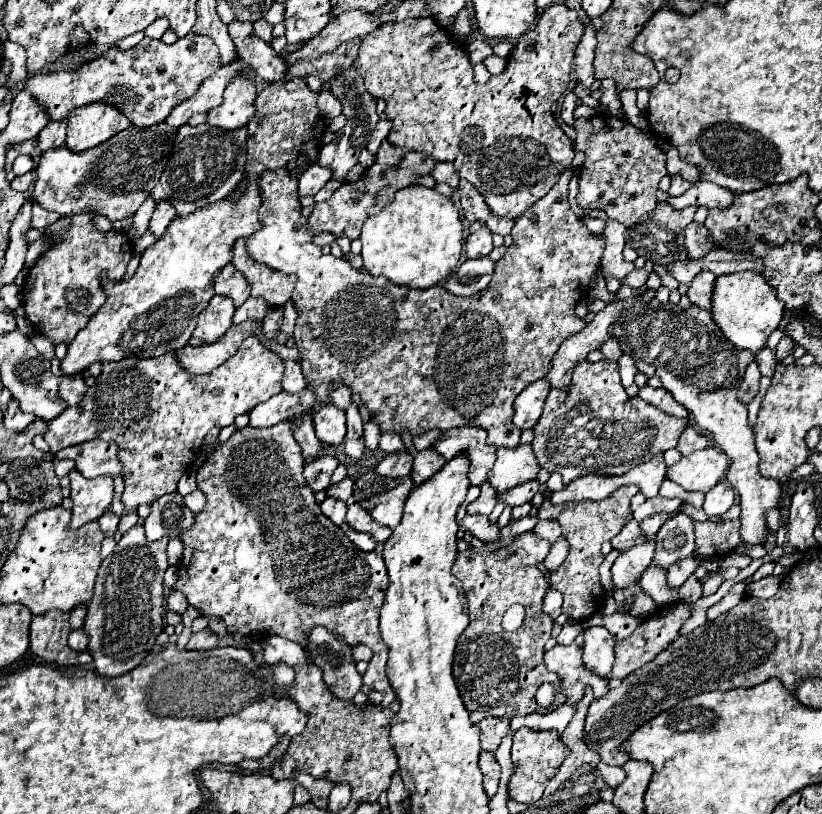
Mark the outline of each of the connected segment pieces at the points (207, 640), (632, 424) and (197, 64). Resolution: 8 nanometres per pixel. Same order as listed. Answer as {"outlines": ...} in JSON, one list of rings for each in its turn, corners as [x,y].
{"outlines":[[[[203,630],[203,632],[197,632],[189,638],[187,650],[211,650],[211,648],[217,648],[219,642],[221,642],[221,638],[215,632]]],[[[583,360],[573,370],[573,380],[569,388],[555,388],[549,392],[543,414],[533,426],[535,438],[531,446],[533,446],[533,452],[541,468],[545,468],[549,474],[559,472],[563,476],[563,484],[571,484],[573,480],[593,474],[593,472],[609,474],[609,476],[629,472],[629,468],[633,468],[635,464],[651,460],[655,454],[661,454],[669,448],[675,448],[683,428],[685,428],[685,420],[669,416],[653,408],[651,404],[643,402],[641,398],[629,398],[625,388],[621,386],[617,362]]],[[[189,32],[175,44],[143,38],[135,48],[127,52],[109,48],[95,60],[89,60],[75,70],[55,70],[29,76],[25,90],[29,90],[37,104],[45,110],[49,122],[67,120],[69,112],[75,108],[103,102],[115,106],[131,120],[131,124],[145,128],[163,122],[171,110],[191,98],[199,84],[215,74],[219,66],[221,60],[215,42],[209,36]]]]}

